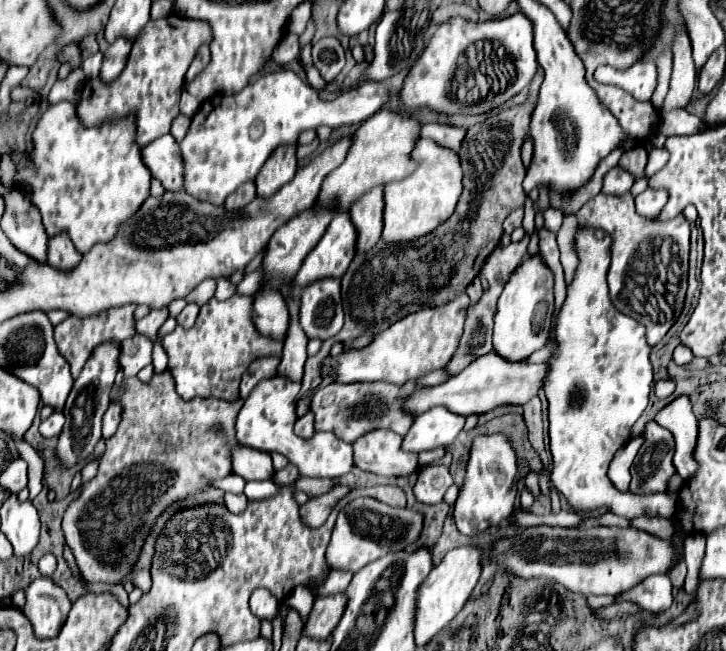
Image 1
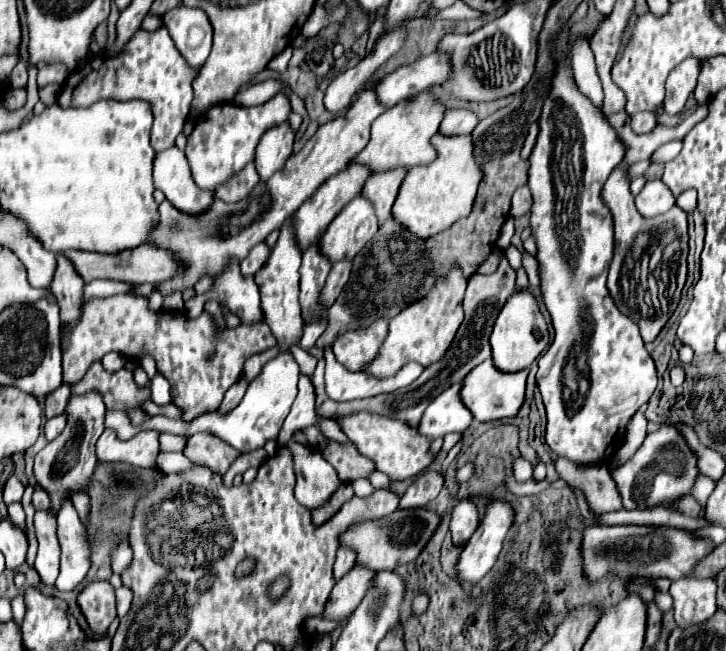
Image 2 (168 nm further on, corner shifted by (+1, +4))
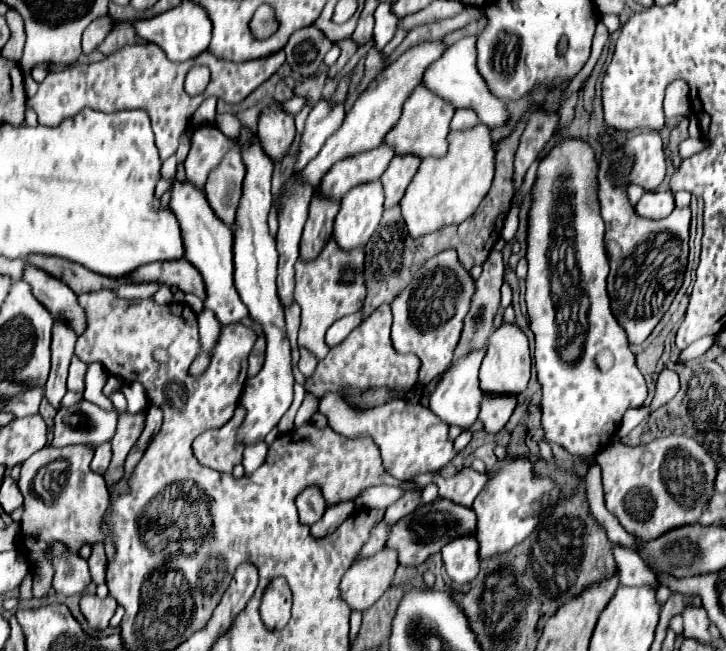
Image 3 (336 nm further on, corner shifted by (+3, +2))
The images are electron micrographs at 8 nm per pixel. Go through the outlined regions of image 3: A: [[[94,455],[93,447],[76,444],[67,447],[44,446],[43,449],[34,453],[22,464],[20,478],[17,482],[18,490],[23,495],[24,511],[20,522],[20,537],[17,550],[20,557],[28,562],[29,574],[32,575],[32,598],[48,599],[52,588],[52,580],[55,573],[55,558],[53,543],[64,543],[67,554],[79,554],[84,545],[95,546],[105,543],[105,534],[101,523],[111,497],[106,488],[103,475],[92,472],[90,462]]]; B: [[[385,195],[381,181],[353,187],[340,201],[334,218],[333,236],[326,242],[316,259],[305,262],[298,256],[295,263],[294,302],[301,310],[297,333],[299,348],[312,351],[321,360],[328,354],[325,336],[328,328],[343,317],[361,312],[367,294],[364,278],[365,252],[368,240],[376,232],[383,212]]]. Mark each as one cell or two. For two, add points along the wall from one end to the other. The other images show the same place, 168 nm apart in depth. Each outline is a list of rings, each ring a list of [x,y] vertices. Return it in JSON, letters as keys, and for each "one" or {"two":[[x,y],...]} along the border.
{"A":"one","B":{"two":[[332,238],[342,249],[365,247]]}}

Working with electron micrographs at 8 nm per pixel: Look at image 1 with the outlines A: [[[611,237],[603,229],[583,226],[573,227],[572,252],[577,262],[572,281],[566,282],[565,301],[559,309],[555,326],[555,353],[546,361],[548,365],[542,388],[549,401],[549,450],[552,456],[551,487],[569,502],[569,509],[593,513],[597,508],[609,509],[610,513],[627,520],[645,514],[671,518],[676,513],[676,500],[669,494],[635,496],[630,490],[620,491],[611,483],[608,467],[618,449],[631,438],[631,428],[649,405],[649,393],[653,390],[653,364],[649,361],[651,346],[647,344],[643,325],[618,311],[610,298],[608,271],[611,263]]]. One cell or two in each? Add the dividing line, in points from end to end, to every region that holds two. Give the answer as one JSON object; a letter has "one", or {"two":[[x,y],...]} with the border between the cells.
{"A":"one"}

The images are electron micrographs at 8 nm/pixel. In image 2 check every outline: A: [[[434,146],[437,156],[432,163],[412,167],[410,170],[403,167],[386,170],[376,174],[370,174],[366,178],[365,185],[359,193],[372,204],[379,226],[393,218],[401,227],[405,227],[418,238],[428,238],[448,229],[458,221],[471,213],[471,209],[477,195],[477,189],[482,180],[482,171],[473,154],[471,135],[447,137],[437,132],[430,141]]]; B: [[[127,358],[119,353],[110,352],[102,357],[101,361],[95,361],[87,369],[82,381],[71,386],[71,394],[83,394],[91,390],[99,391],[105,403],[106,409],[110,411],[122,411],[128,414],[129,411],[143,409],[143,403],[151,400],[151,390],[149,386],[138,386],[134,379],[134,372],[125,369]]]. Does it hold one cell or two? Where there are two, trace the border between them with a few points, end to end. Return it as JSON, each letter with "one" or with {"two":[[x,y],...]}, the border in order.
{"A":{"two":[[407,170],[392,203],[391,217]]},"B":{"two":[[100,361],[107,370],[112,372],[124,368]]}}

